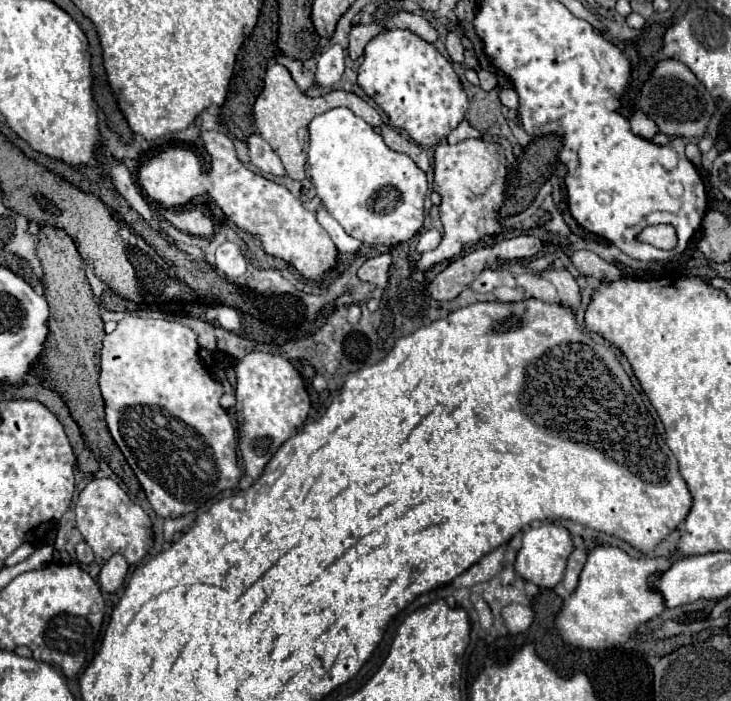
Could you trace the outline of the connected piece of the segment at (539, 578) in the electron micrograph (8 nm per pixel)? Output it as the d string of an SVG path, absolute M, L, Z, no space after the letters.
M541 523L539 527L529 527L523 533L523 545L521 545L517 559L515 559L515 571L523 579L535 583L537 587L551 589L563 579L567 557L571 551L573 551L573 541L571 541L571 535L565 527L553 525L553 523Z

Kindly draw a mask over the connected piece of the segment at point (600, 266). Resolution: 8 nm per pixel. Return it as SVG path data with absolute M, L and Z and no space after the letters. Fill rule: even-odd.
M575 251L571 255L571 263L587 277L595 277L595 279L619 279L621 271L613 265L603 261L599 255L595 255L593 251Z

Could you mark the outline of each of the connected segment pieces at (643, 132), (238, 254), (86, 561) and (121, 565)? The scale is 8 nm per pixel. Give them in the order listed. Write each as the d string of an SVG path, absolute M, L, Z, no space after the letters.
M633 115L631 117L631 131L643 139L653 139L655 133L657 133L657 127L653 127L653 121L651 119L645 119L645 115Z
M225 241L217 247L215 251L215 269L229 277L229 279L235 279L239 275L245 273L245 255L243 255L243 249L239 243L233 243L233 241Z
M85 541L77 543L75 553L77 553L77 561L79 561L81 565L91 565L91 563L93 563L93 551L91 551L91 547L89 547Z
M113 555L103 567L101 567L101 573L99 573L99 587L101 591L105 593L115 593L125 577L127 577L127 571L129 571L129 565L125 561L123 555Z

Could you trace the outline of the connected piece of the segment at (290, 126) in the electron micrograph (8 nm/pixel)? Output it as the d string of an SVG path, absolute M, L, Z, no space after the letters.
M275 63L267 69L265 73L265 79L263 79L263 93L257 97L255 105L253 105L253 117L255 117L255 125L257 125L257 131L259 135L275 149L275 153L281 157L283 161L283 167L287 171L287 175L291 179L305 179L305 161L307 161L307 145L309 145L309 133L307 133L307 125L309 125L309 119L313 119L315 115L321 115L333 107L347 107L351 109L357 117L361 117L363 121L367 121L369 125L373 127L379 127L381 129L382 137L395 151L401 151L401 153L407 153L423 171L429 171L429 157L425 153L423 147L419 147L417 143L405 139L394 129L391 129L383 119L381 115L367 103L363 101L361 97L357 97L355 93L347 93L347 91L331 91L323 97L307 97L305 93L301 93L295 85L295 81L291 79L289 71Z

